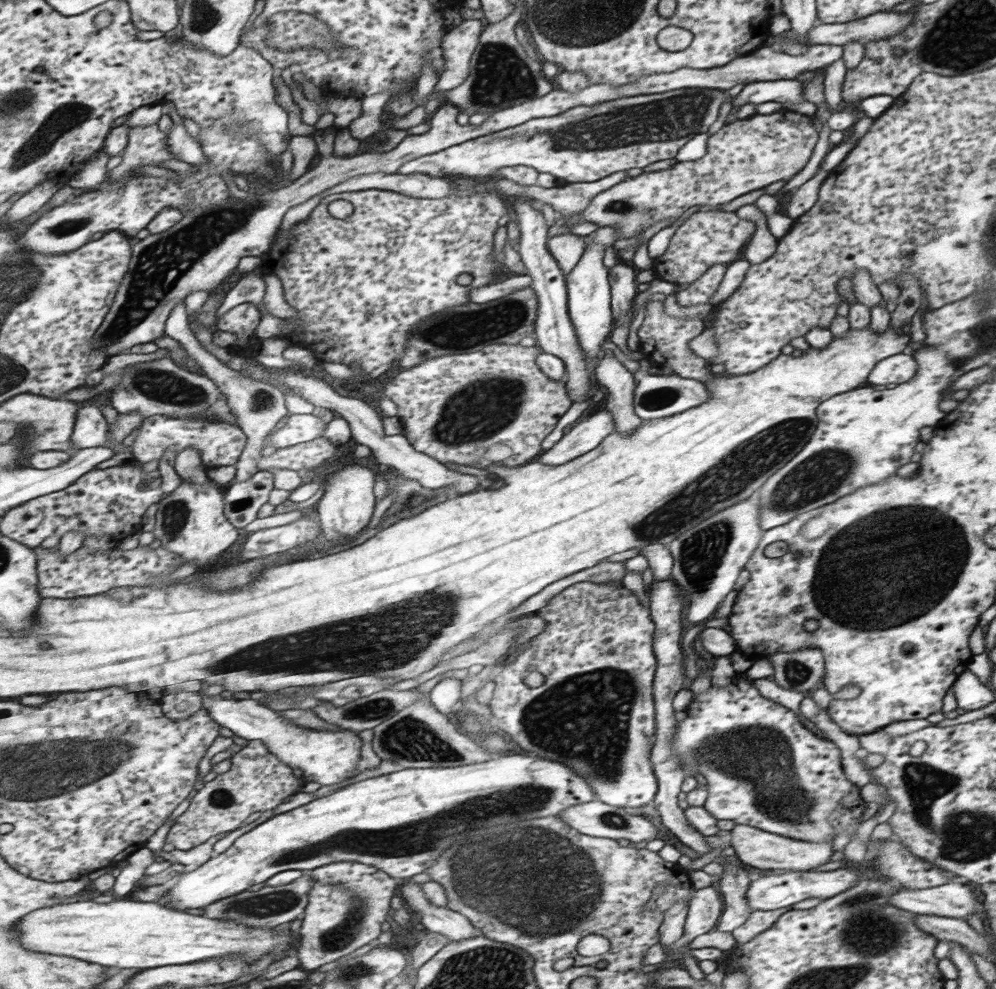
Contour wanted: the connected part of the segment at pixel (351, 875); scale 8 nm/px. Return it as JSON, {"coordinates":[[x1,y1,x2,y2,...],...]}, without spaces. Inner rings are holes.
{"coordinates":[[347,860,319,866,303,874,309,874,314,879,314,886,300,928,302,942,297,957,301,970,317,970,325,964,339,961,372,940,376,941,381,932,380,925,390,908,390,898,397,892,398,880,373,866]]}

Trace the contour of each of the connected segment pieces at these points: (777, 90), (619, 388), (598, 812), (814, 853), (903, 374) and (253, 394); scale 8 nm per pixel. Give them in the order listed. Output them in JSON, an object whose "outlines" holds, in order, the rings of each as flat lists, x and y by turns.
{"outlines":[[[797,79,751,82,743,86,741,91,731,98,731,106,743,104,759,104,762,102,789,102,799,104,803,99,803,83]],[[602,356,593,371,597,382,607,389,605,411,612,415,613,432,629,437,640,426,641,419,634,414,633,398,635,380,618,360,612,356]],[[599,800,579,803,557,813,573,830,592,837,614,838,628,842,653,840,655,828,641,816,631,816,623,808,607,806]],[[735,825,729,830,725,838,730,842,734,854,743,864,762,870,808,871,816,866,829,862,833,856,831,840,823,842,809,842,804,839,787,838,785,835,768,833,757,827]],[[903,352,887,357,875,366,868,374,867,381,872,385,896,384,911,380,917,370,916,359]],[[179,302,175,306,175,310,169,314,169,320,166,322,166,334,171,338,180,341,180,343,187,349,187,352,193,360,199,362,199,366,205,370,205,375,217,386,220,387,222,394,226,397,229,409,235,416,238,426,248,436,248,445,245,452,241,454,240,462,236,465,238,469,235,477,235,482,245,482,249,478,253,478,258,474,258,461,261,458,261,449,265,445,265,441,271,430,279,424,281,418,285,418,289,414,287,406,285,406,284,392,269,382,261,382,254,379,249,374,241,373,233,367,229,367,227,363,220,361,217,356,211,354,196,336,192,330,189,322,188,310,186,309,186,302]]]}

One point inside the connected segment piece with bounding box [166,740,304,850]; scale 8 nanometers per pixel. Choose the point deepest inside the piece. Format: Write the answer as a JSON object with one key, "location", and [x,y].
{"location":[257,780]}

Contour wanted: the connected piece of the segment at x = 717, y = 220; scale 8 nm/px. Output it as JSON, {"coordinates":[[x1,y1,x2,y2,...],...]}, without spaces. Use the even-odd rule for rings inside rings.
{"coordinates":[[696,210,681,220,671,235,665,252,653,259,654,278,675,285,696,281,713,265,737,260,739,248,747,242,751,234,751,220,740,218,735,212]]}

